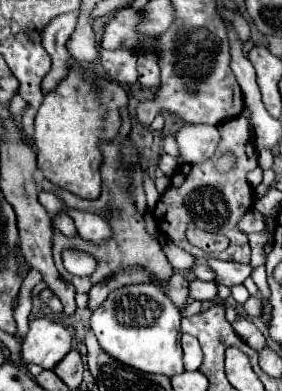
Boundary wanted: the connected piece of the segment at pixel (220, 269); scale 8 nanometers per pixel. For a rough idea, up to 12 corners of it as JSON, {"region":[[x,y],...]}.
{"region":[[197,259],[215,270],[215,282],[231,287],[251,276],[251,264]]}

